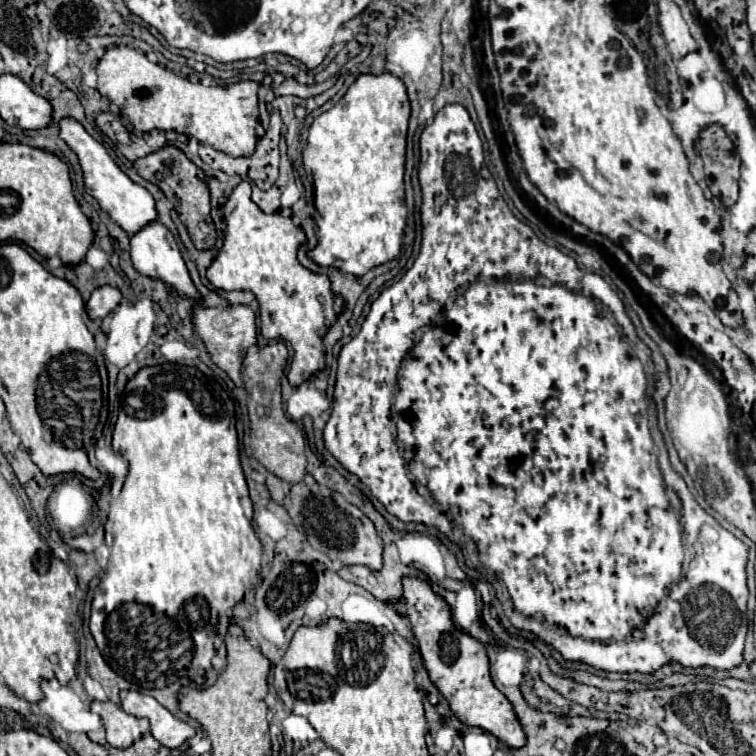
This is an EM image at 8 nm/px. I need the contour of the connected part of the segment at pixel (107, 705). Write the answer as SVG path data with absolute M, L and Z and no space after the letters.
M95 700L91 702L91 710L101 716L107 742L113 748L129 748L135 740L139 740L149 730L149 722L145 718L135 718L113 702Z

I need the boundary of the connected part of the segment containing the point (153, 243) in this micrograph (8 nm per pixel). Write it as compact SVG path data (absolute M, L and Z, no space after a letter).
M161 222L147 224L147 228L143 228L143 232L137 232L135 236L131 236L131 260L133 260L133 266L135 266L135 270L139 274L149 276L149 278L157 278L157 280L165 282L179 296L201 300L201 296L199 296L199 292L197 292L191 276L187 272L187 266L183 262L183 256L179 252L179 246L177 246L173 234Z

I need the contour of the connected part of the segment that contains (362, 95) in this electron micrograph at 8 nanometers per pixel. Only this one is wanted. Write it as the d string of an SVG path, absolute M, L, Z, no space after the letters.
M385 72L381 76L361 74L331 110L319 114L313 120L309 128L307 148L303 150L303 160L305 168L313 176L315 208L321 216L317 230L319 242L309 252L309 256L319 266L335 266L345 274L363 276L371 268L399 256L403 230L407 224L403 172L409 114L411 106L405 84L397 76Z

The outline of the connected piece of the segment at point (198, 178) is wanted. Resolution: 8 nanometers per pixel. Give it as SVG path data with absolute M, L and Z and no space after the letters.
M163 146L161 150L147 154L143 158L139 158L135 162L137 172L145 178L151 180L153 184L157 184L163 194L167 196L167 200L173 202L181 222L187 226L189 236L195 244L197 250L209 250L215 246L217 240L217 232L215 232L215 224L209 216L209 188L205 182L205 174L201 168L197 168L179 148L175 146Z

